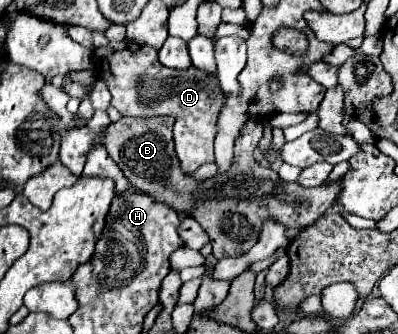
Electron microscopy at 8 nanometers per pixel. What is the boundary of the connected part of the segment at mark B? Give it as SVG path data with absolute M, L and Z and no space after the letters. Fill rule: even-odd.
M123 117L121 121L107 127L103 141L109 157L119 165L123 175L139 193L153 195L157 203L165 203L181 217L195 217L205 233L211 237L215 259L223 259L247 253L257 243L263 221L271 219L271 211L275 211L275 219L281 221L285 227L309 227L329 207L333 207L339 193L339 183L307 189L297 183L285 183L273 169L263 169L261 165L257 165L253 159L253 151L259 145L261 137L263 125L259 119L251 119L251 123L245 123L237 139L235 159L229 171L217 173L205 181L197 181L191 173L183 173L183 169L179 167L173 145L171 117Z

